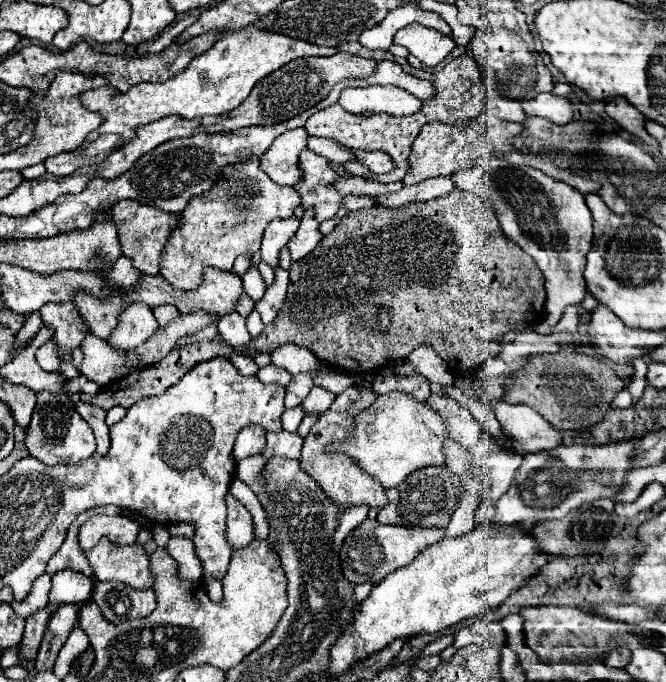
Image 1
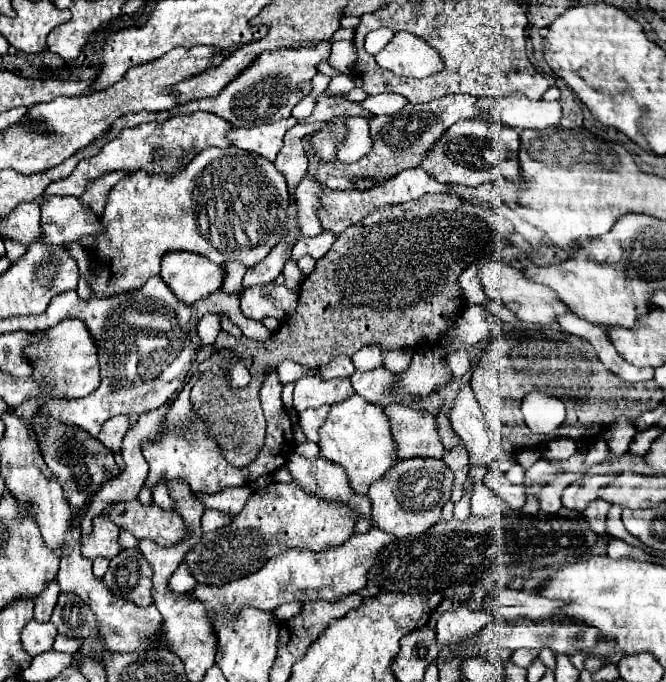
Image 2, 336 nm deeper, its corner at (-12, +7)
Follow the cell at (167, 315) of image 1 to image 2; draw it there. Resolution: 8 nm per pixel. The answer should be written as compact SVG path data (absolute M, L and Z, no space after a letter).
M232 147L204 149L188 169L180 169L174 177L136 171L128 181L116 183L108 195L102 213L106 227L96 235L96 251L90 261L90 289L96 297L110 297L138 289L148 277L160 273L160 257L168 251L196 251L218 265L226 261L240 261L246 267L256 265L284 235L286 207L288 189L284 175L276 173L276 167L268 159Z

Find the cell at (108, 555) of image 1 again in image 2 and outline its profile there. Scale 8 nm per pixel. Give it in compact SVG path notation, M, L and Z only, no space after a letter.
M96 517L92 521L92 533L82 537L82 555L88 559L96 559L98 555L106 559L116 557L120 553L118 533L120 529L108 517Z

